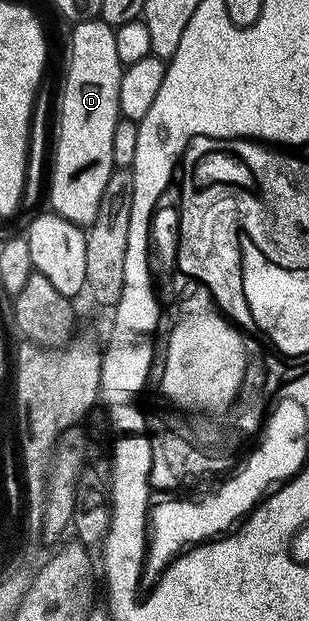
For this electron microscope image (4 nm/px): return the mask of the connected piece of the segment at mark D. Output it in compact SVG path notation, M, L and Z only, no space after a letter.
M101 18L83 20L73 25L74 33L70 36L70 65L66 68L66 81L62 84L62 105L58 108L58 145L54 148L54 169L50 172L50 204L49 207L58 215L68 218L68 222L79 226L88 226L96 218L96 210L100 210L100 194L104 194L104 186L108 186L108 178L113 174L112 134L116 131L116 122L120 118L120 78L124 65L116 58L116 34L111 25L105 24Z

